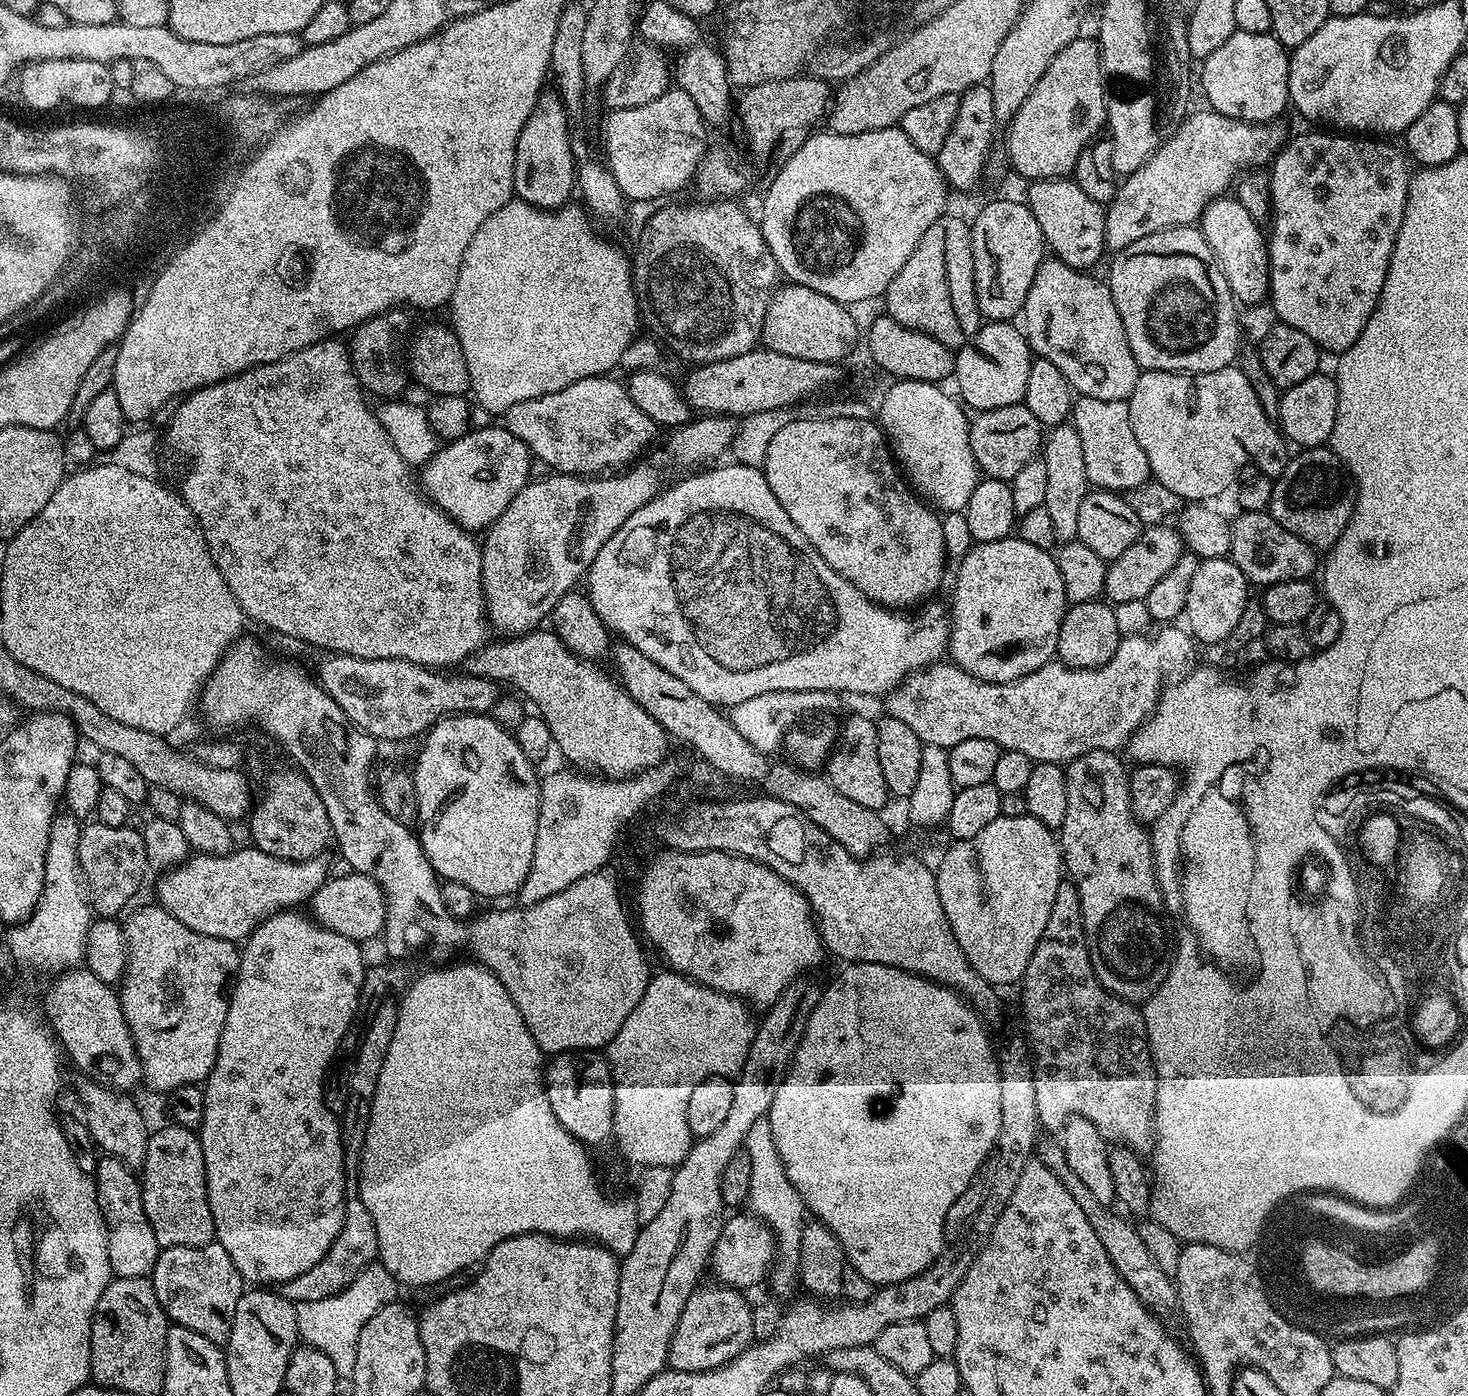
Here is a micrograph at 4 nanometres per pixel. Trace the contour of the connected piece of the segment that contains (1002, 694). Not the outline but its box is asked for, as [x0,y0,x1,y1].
[886,626,1197,765]

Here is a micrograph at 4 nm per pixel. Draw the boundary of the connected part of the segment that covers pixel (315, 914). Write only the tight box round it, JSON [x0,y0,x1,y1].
[310,872,388,942]

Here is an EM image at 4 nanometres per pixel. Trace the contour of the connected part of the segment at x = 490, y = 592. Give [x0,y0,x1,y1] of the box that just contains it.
[482,414,737,638]

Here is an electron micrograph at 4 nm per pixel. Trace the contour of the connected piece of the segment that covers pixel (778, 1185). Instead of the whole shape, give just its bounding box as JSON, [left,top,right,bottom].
[746,1122,806,1288]

